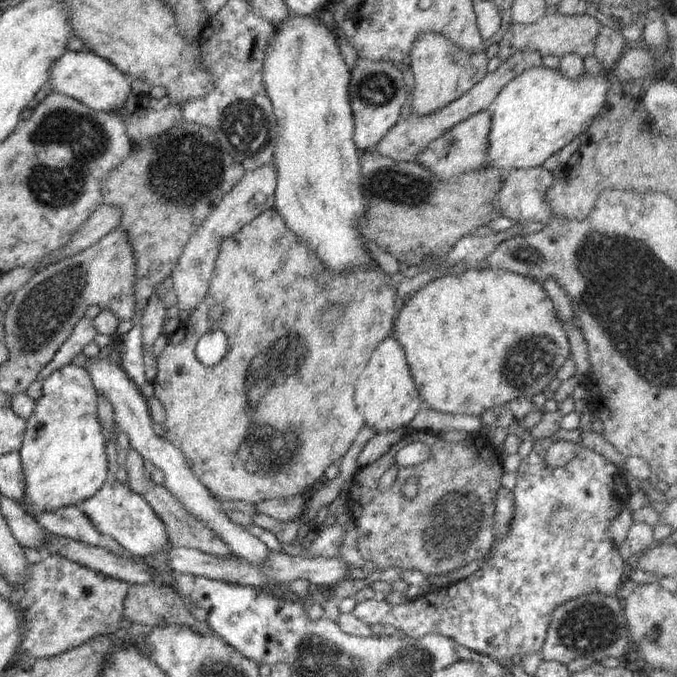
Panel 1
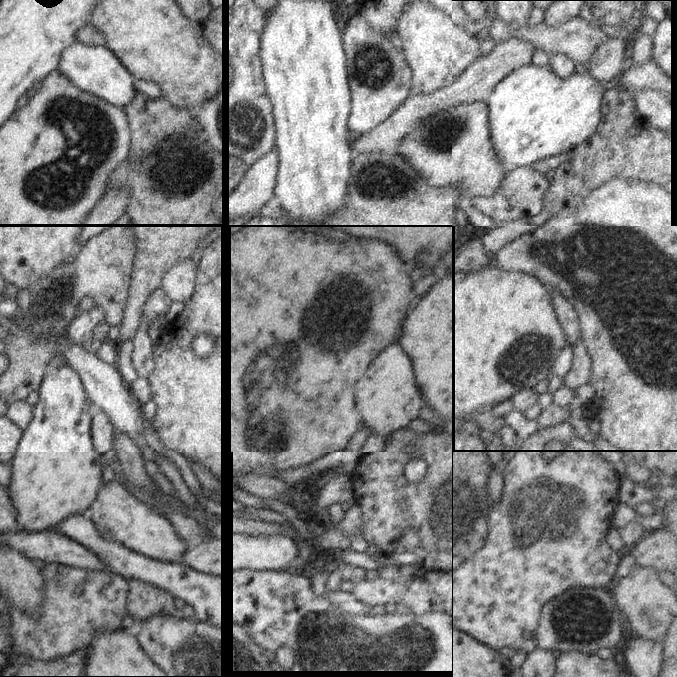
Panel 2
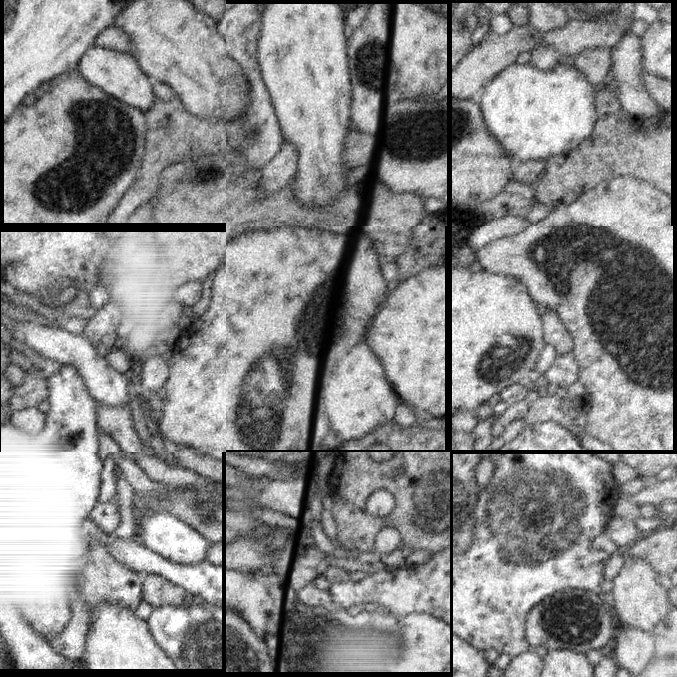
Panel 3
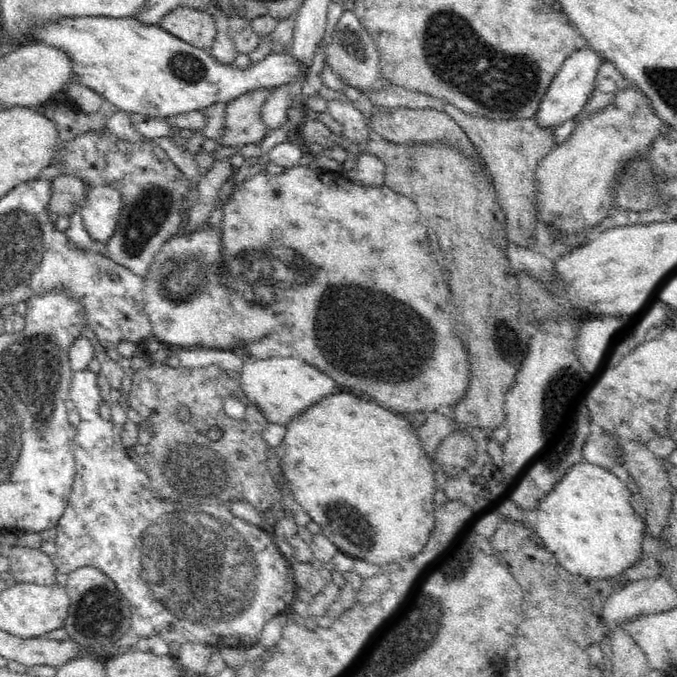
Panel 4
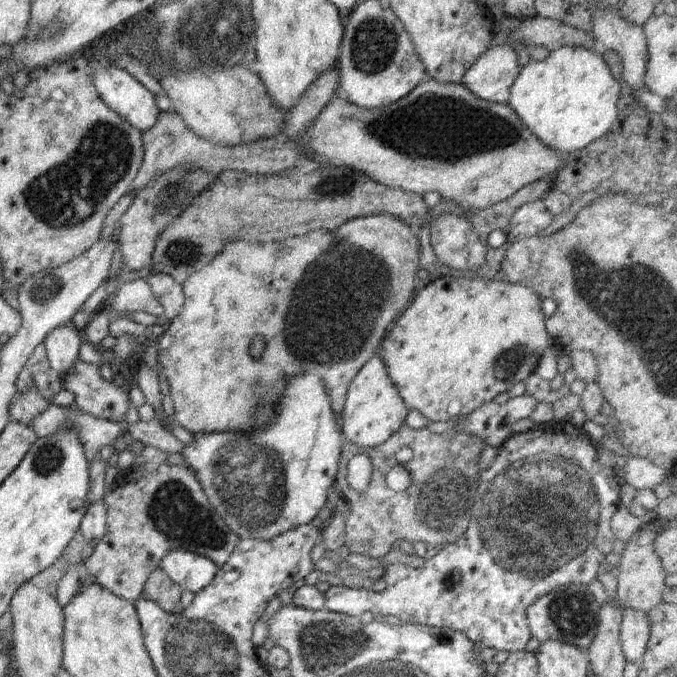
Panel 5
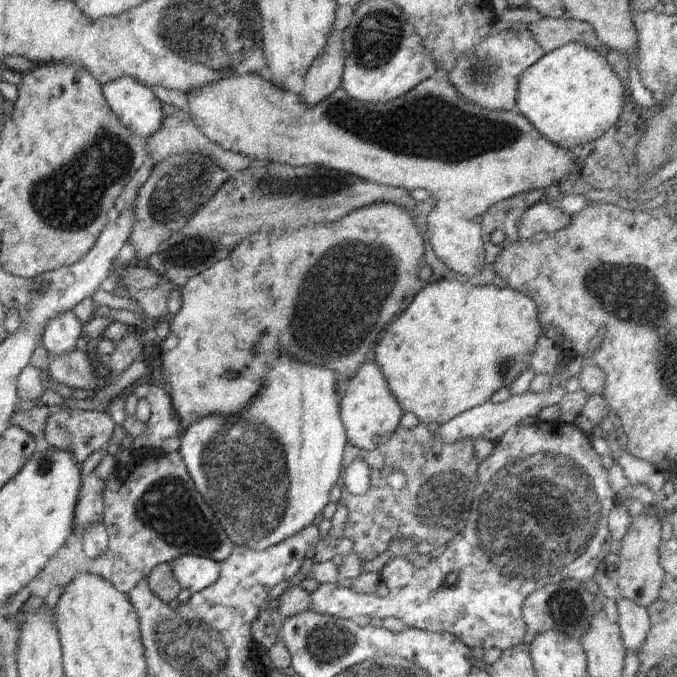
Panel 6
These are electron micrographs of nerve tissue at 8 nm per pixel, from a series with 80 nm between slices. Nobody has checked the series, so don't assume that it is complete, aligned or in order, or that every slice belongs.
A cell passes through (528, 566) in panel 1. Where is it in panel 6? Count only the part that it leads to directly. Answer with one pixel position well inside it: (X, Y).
(542, 503)

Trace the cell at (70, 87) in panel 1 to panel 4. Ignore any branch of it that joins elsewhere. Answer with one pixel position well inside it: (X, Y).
(572, 86)

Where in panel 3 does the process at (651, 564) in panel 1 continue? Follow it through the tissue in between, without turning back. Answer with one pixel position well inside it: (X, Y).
(664, 551)

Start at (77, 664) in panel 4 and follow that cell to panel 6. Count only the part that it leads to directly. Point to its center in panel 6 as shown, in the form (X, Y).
(634, 619)

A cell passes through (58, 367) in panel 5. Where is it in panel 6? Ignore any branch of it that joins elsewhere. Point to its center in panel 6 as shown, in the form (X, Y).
(62, 334)

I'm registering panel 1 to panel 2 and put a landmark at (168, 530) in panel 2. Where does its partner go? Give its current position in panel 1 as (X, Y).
(171, 536)

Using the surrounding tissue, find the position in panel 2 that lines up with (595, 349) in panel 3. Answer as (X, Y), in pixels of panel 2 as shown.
(611, 349)

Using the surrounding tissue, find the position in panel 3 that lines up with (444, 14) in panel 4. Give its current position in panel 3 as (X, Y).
(35, 193)

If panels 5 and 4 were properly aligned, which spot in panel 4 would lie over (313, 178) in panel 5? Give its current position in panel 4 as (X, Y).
(504, 301)

